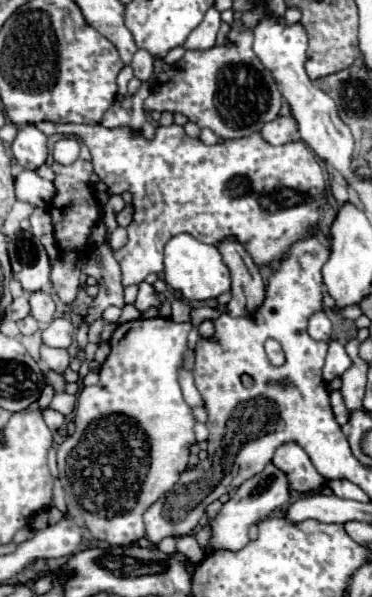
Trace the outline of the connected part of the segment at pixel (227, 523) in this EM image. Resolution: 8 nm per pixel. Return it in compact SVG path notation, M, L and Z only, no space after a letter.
M273 464L265 466L265 470L253 478L249 478L247 482L243 482L235 494L223 504L223 508L219 510L219 514L209 520L209 528L211 528L211 540L207 546L207 554L211 550L241 550L243 546L247 546L249 542L249 528L257 522L261 522L263 518L267 518L273 510L279 510L285 506L285 502L289 500L289 484L287 478L281 470L277 470Z

